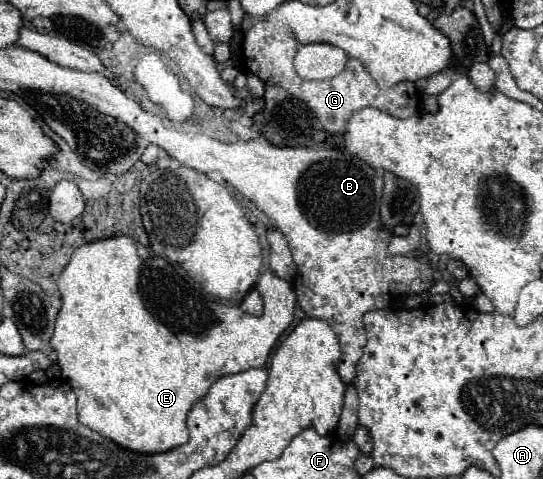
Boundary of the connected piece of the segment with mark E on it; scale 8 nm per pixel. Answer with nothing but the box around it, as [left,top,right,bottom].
[52,234,296,452]

